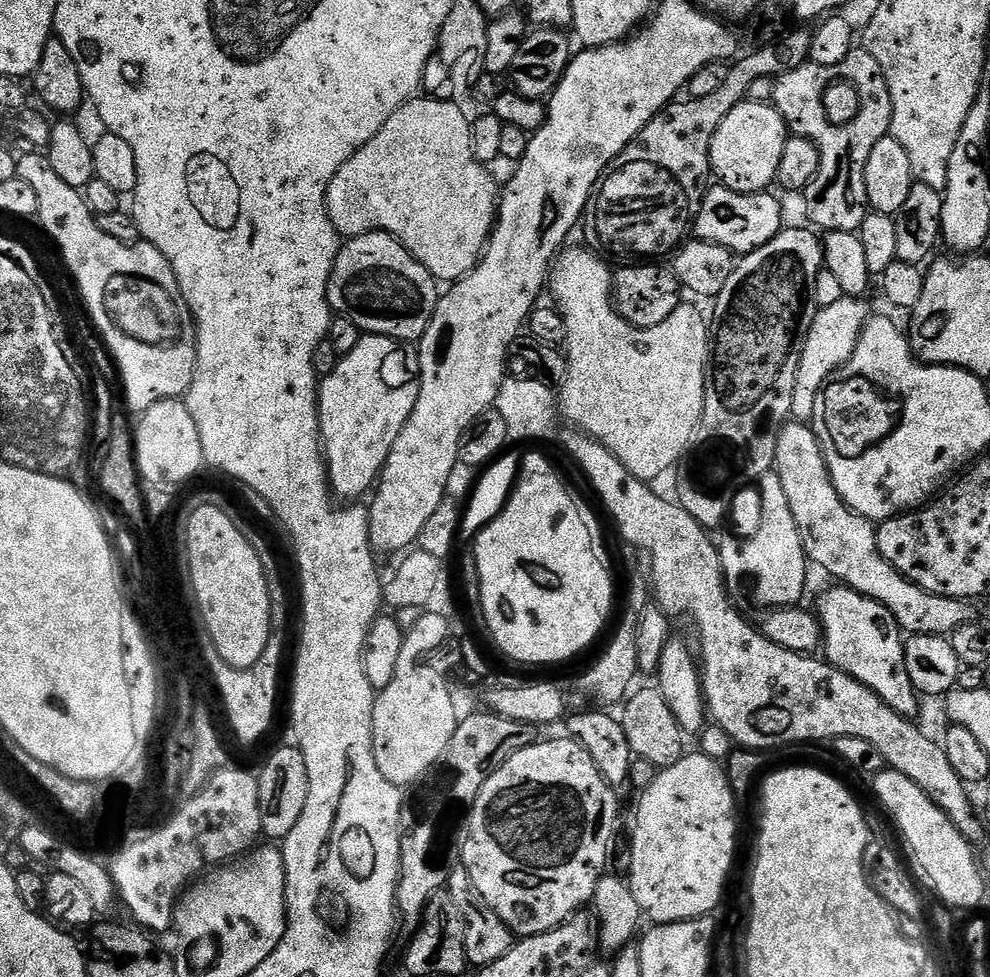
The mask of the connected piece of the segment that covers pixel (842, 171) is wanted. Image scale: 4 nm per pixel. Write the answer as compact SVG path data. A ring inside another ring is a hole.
M860 46L838 66L818 66L809 62L779 77L775 84L770 100L783 114L789 131L795 136L810 138L820 151L818 174L806 193L811 223L817 229L824 228L825 233L855 233L870 211L866 194L866 161L870 158L870 150L874 150L878 141L892 131L890 86L886 86L882 66L874 62L867 48ZM837 81L853 84L861 98L860 113L848 125L833 125L824 110L823 98L827 88Z

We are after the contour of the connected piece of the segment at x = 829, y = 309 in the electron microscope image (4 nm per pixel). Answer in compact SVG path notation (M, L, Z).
M845 298L834 302L834 306L826 306L816 312L814 322L810 326L810 334L806 338L806 350L802 350L802 362L798 366L798 378L794 386L794 402L791 419L796 422L808 422L812 419L814 402L823 390L824 385L844 367L854 354L858 338L865 324L870 319L870 311L863 299Z

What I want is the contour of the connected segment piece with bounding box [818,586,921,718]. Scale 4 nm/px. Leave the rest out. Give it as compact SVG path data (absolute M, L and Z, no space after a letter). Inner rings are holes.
M832 586L820 600L818 619L822 629L822 652L828 663L872 688L890 710L912 718L919 713L921 697L910 682L904 657L905 637L886 606L858 594L853 588Z

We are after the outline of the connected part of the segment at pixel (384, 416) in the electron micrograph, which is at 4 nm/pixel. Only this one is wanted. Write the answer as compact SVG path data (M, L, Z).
M361 335L350 354L335 361L336 369L318 384L320 439L328 466L328 482L337 497L360 496L379 481L384 463L398 438L402 426L414 410L420 393L420 354L415 347L388 336Z

